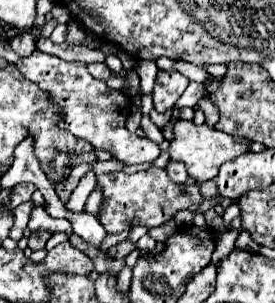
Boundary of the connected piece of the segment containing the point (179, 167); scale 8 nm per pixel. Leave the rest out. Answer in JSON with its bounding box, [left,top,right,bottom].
[165,161,189,183]

